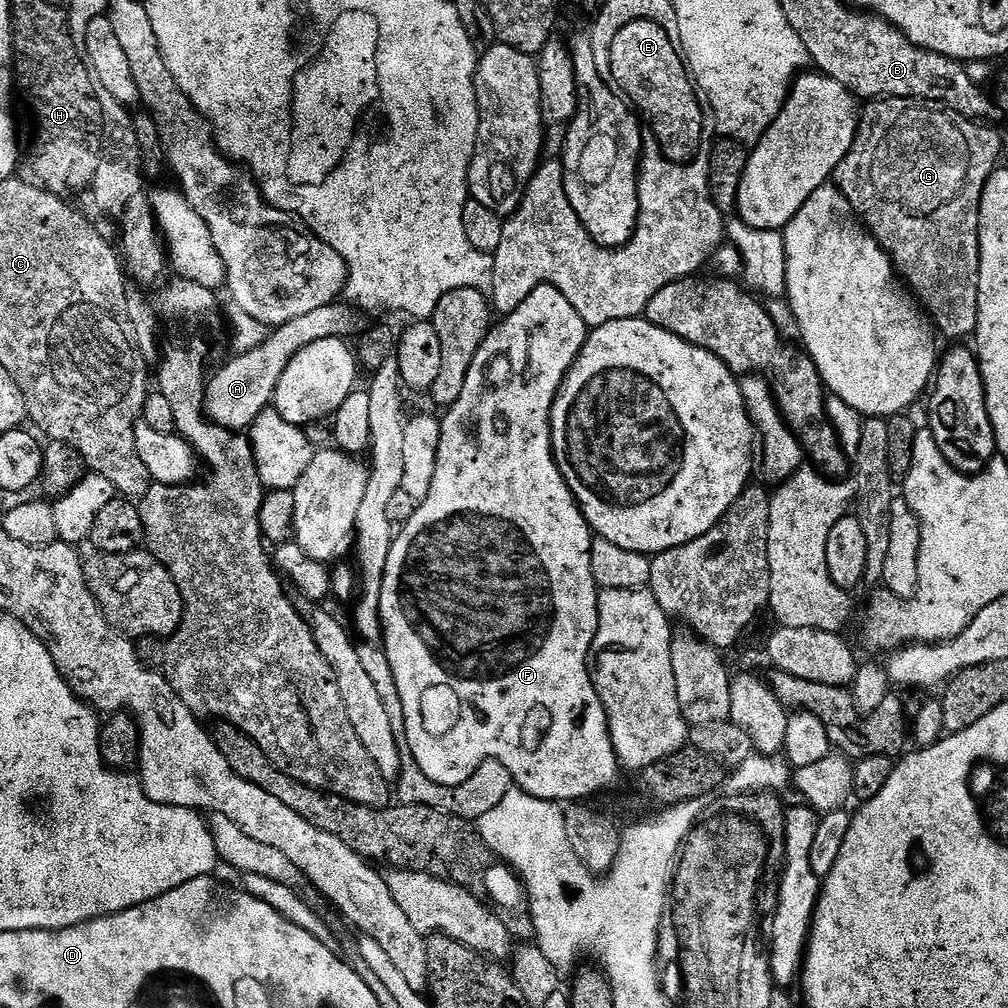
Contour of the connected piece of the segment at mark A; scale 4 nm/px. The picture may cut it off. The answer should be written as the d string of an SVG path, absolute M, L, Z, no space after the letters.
M348 302L318 306L318 310L310 310L310 314L302 318L294 318L273 327L268 340L262 342L257 349L233 355L233 360L226 361L213 376L211 373L207 381L204 411L207 412L209 420L218 426L229 428L232 432L243 433L251 429L252 423L273 403L282 370L290 366L290 358L294 358L298 350L310 346L310 342L318 342L322 338L351 337L357 331L355 310L357 311Z

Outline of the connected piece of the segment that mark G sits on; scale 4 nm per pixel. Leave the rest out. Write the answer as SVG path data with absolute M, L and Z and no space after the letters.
M873 100L863 105L858 116L856 140L850 146L846 158L836 168L834 183L840 193L850 202L857 217L872 237L884 247L892 259L893 269L902 277L913 296L920 301L928 313L935 331L941 337L949 336L952 342L960 342L963 336L971 337L978 322L978 282L980 281L980 203L986 182L996 171L1000 160L1000 136L987 123L979 120L968 120L953 108L938 106L935 100Z

